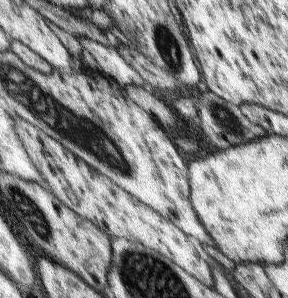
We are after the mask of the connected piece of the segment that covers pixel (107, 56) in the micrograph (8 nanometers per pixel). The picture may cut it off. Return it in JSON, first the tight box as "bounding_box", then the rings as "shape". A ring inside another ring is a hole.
{"bounding_box":[78,40,148,88],"shape":[[[78,40],[80,46],[98,62],[98,68],[104,72],[106,78],[112,78],[120,88],[122,86],[138,86],[148,88],[146,80],[118,54],[116,48],[106,48],[94,40]]]}

